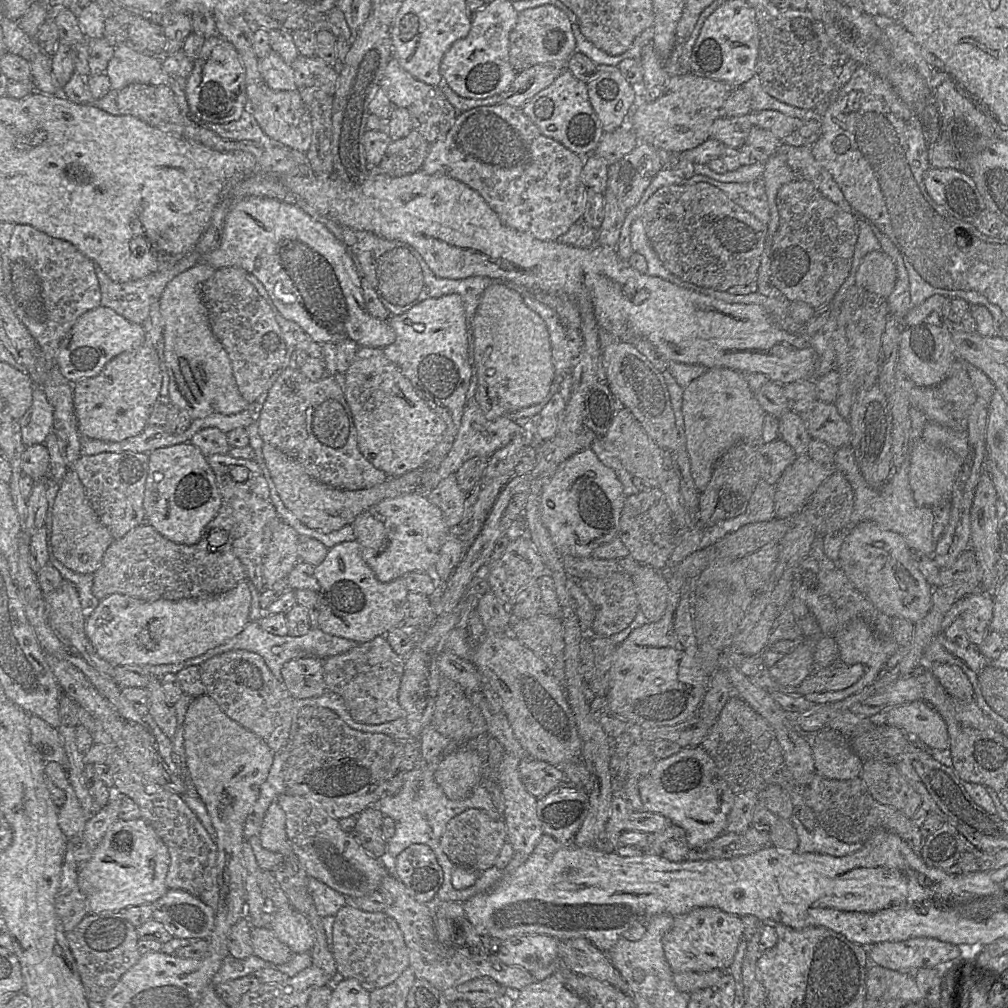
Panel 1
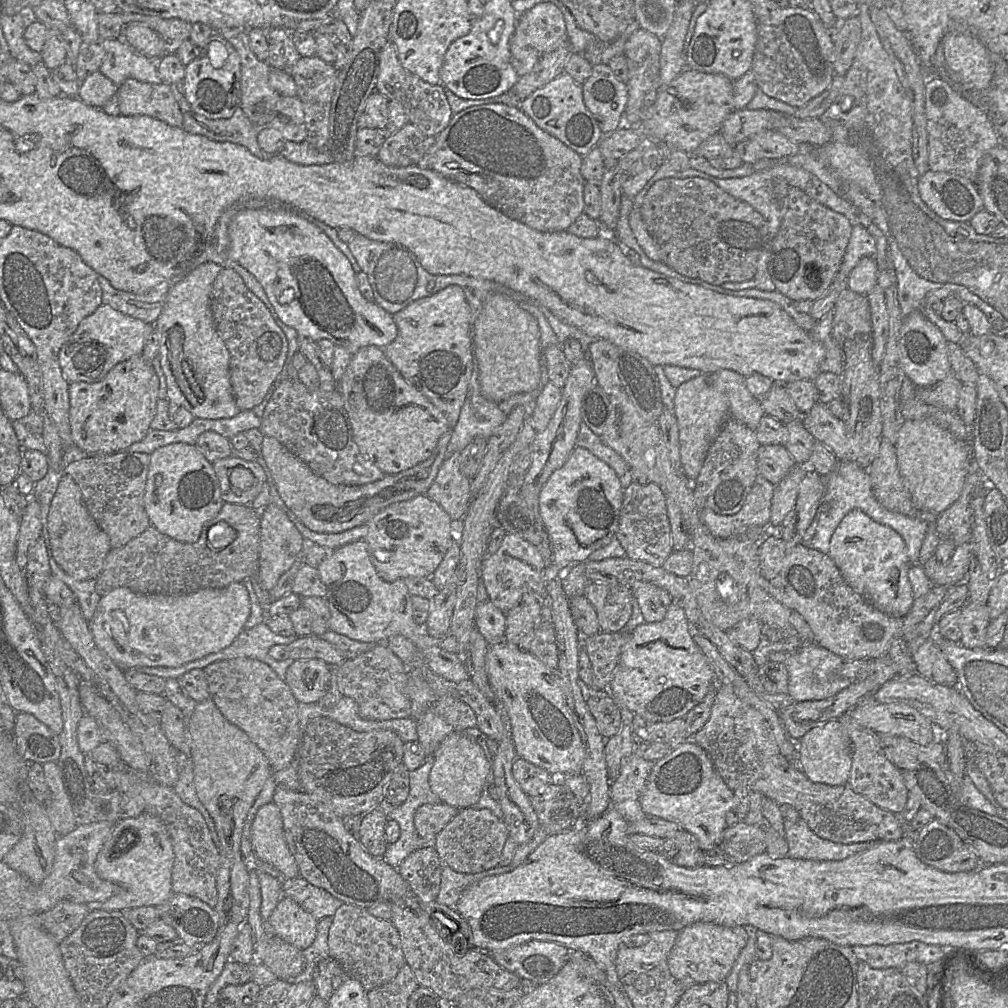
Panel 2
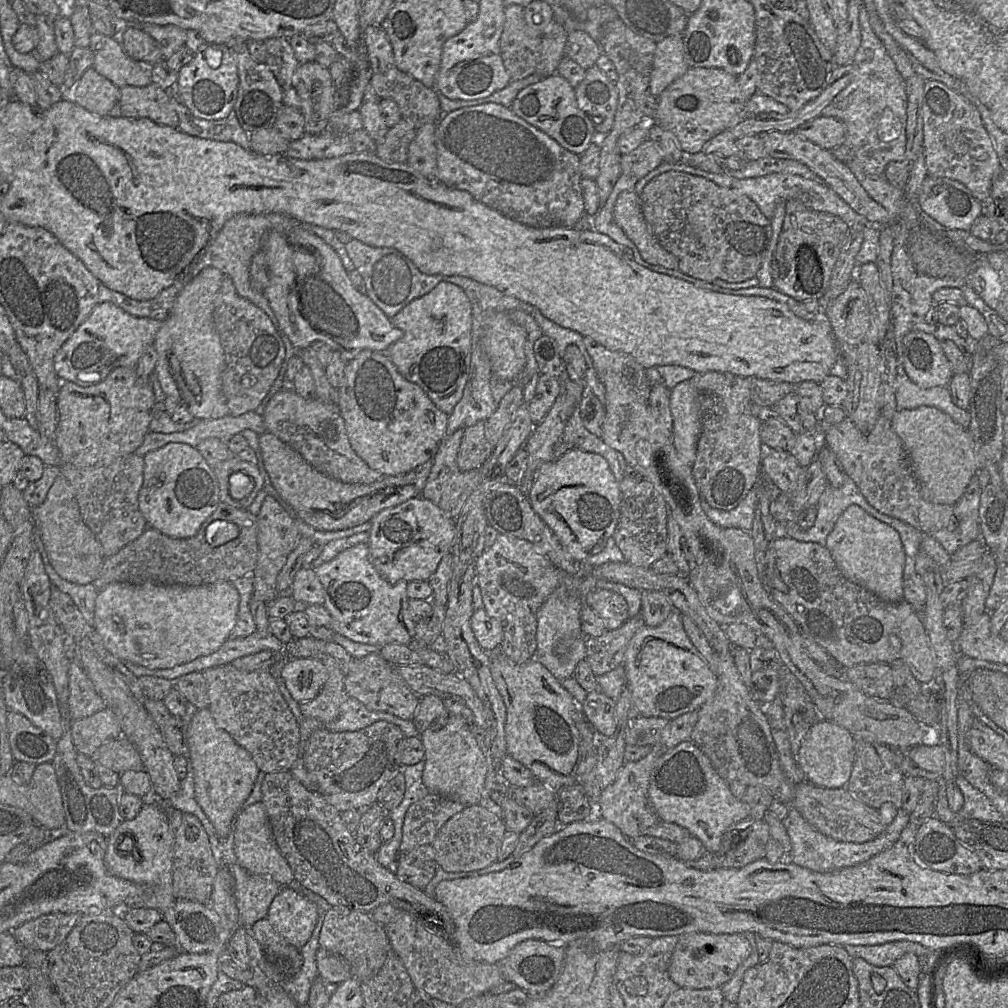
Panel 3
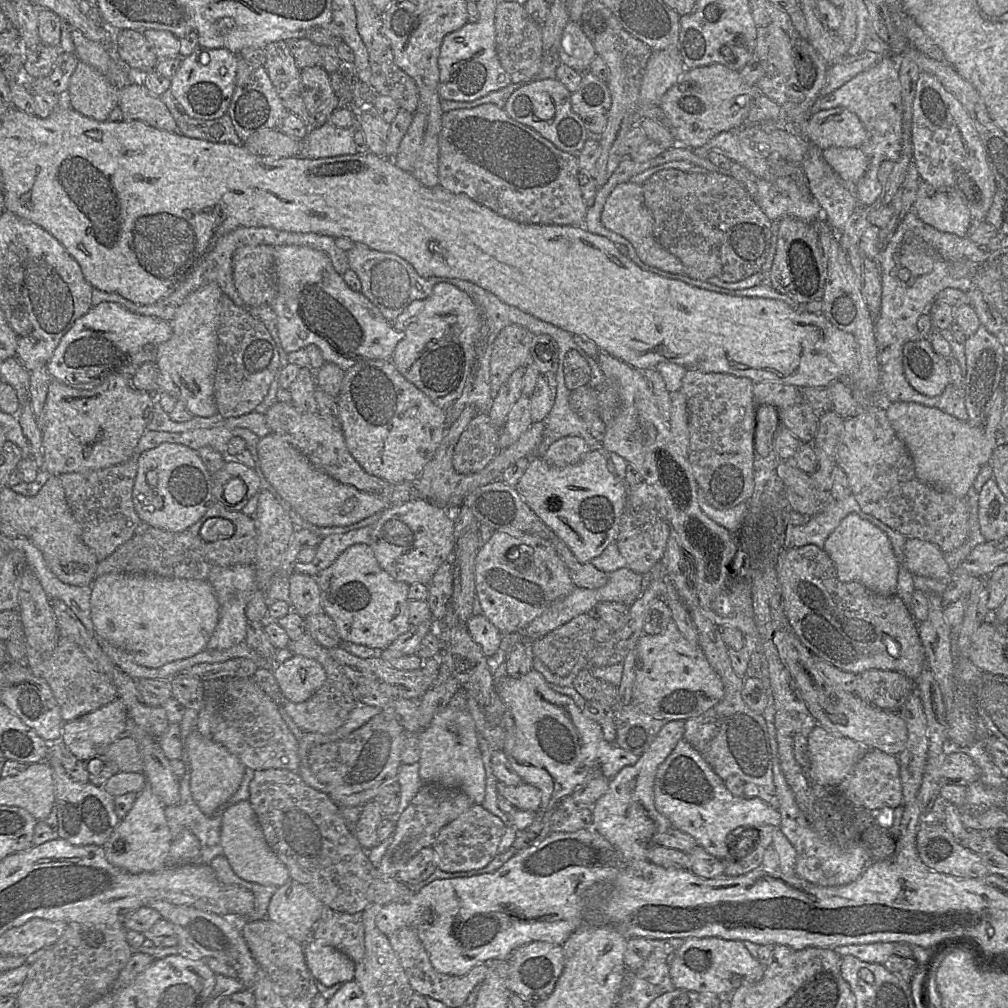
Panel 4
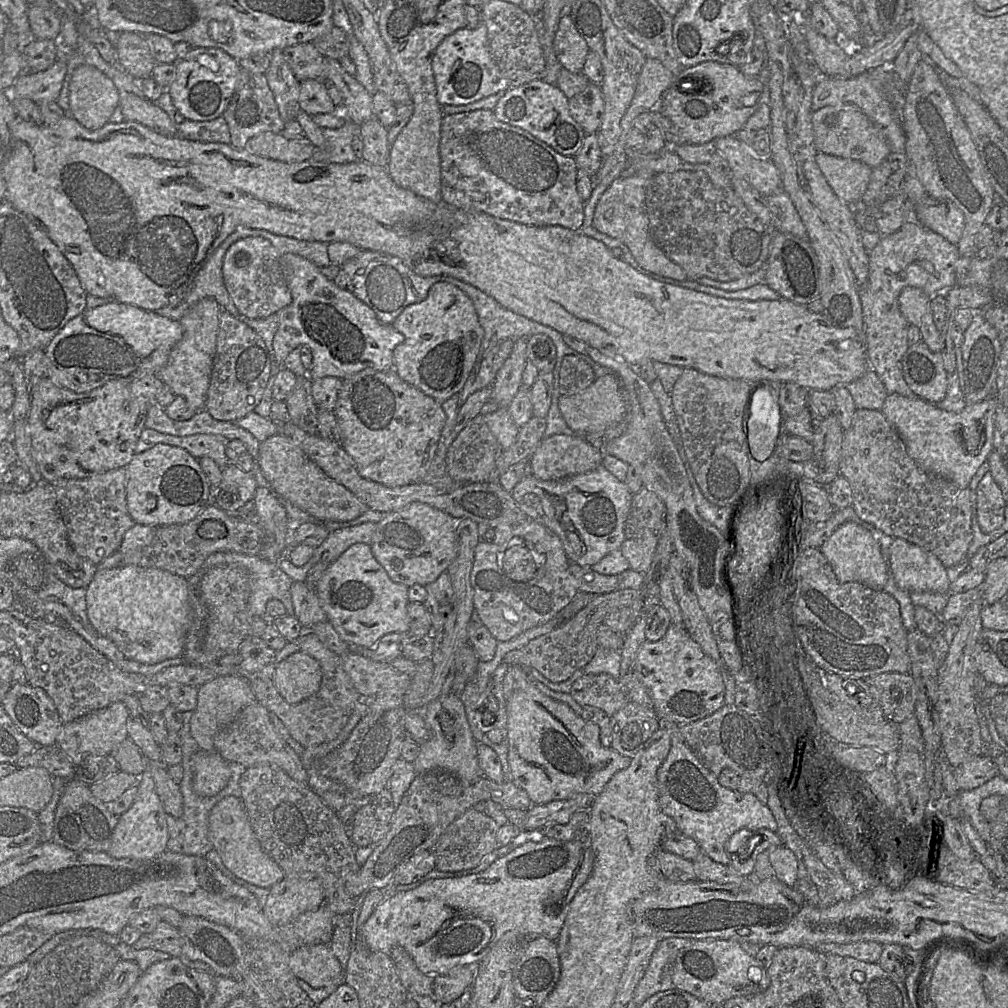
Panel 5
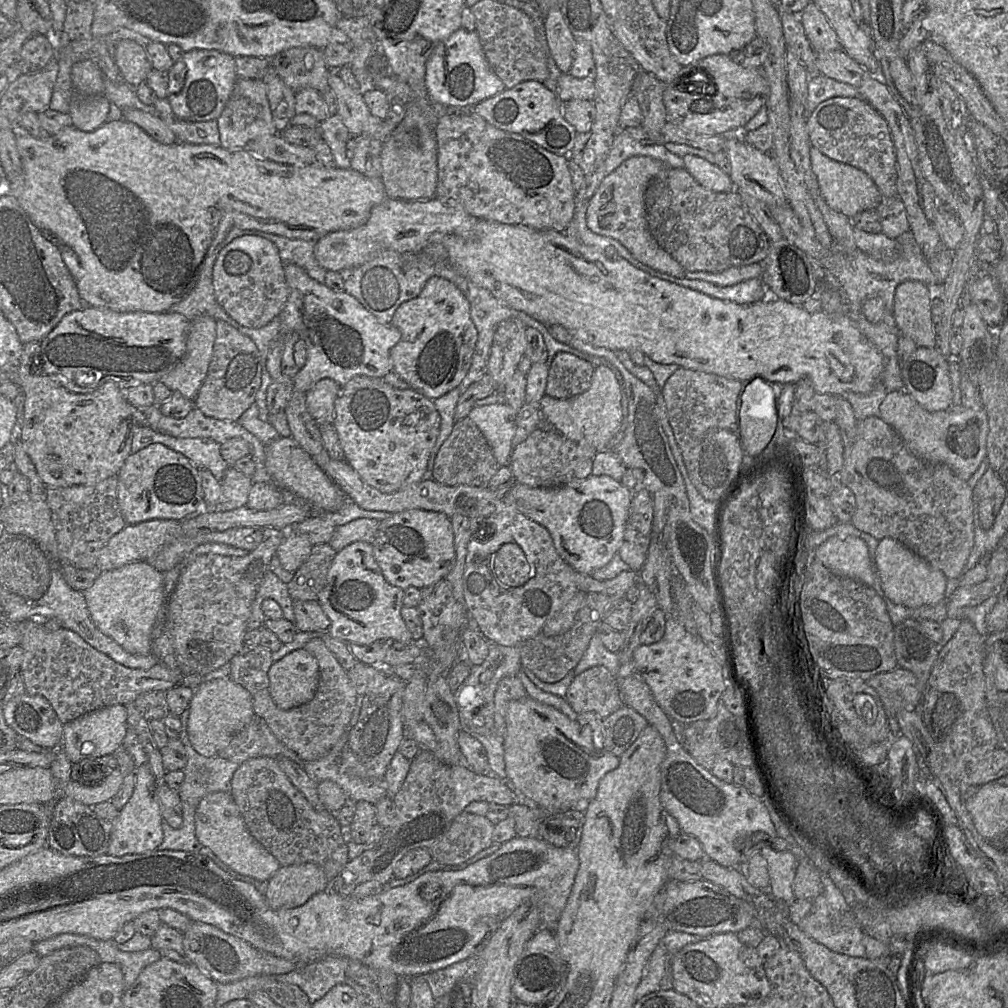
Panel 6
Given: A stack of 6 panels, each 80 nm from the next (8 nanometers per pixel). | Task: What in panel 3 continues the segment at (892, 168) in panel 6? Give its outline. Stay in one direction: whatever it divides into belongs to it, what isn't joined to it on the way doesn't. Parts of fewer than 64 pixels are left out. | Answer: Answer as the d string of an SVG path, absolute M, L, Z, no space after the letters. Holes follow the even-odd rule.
M819 115L794 132L824 149L832 150L844 143L846 127L837 118Z

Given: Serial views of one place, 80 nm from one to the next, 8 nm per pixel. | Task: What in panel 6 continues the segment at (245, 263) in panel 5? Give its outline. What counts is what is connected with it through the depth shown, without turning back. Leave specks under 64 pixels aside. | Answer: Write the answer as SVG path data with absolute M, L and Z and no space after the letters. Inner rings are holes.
M257 235L233 239L217 255L212 271L217 303L238 324L261 328L278 316L288 298L284 265L276 245Z

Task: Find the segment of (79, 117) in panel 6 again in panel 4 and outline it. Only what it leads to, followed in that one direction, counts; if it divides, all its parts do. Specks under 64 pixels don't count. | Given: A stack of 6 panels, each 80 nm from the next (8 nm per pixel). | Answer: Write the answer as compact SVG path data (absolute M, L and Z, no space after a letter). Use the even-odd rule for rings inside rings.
M80 61L70 78L68 96L70 108L102 122L118 106L119 90L104 75Z

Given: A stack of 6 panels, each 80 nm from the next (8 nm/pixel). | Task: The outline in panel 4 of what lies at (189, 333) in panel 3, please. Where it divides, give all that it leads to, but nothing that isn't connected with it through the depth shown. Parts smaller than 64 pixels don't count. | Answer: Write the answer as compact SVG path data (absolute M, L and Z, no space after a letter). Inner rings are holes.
M210 282L189 294L169 322L172 328L171 337L157 348L159 391L167 392L177 401L183 402L193 416L210 417L218 414L214 398L214 378L218 361L217 305L222 294L216 282Z

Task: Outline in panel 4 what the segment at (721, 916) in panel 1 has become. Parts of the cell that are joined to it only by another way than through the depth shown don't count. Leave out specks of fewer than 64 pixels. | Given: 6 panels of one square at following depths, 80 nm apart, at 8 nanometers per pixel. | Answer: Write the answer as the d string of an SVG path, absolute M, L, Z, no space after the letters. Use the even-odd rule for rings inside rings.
M718 937L687 938L676 950L670 968L671 980L678 989L724 996L741 986L760 981L765 966L751 955L741 940Z

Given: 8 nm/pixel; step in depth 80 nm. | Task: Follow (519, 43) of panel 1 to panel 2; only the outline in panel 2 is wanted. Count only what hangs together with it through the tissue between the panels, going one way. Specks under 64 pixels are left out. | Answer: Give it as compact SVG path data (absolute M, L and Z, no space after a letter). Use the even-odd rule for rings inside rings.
M538 3L519 15L520 21L526 19L528 44L541 55L554 51L567 40L563 14L553 3Z

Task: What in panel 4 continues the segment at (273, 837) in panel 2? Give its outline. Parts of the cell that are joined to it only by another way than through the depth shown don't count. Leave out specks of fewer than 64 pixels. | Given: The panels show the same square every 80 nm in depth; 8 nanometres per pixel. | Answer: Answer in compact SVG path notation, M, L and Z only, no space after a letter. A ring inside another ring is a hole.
M248 800L239 801L221 813L222 854L241 879L264 886L280 887L290 881L287 867L267 844L255 811Z

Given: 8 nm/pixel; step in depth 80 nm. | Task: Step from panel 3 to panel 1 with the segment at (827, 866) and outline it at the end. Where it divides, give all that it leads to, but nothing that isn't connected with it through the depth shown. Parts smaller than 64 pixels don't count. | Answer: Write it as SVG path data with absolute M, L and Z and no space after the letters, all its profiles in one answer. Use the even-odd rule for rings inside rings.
M794 814L791 815L789 821L798 837L798 846L795 852L799 854L814 853L843 857L860 850L863 846L863 843L841 842L828 836L819 826L809 831Z

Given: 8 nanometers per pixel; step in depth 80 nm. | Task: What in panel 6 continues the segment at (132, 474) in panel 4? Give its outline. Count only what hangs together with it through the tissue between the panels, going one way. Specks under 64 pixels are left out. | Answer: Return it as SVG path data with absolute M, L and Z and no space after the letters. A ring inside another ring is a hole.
M117 475L91 486L46 488L46 502L51 510L57 545L56 560L60 564L95 569L101 549L127 525L118 506L117 489Z

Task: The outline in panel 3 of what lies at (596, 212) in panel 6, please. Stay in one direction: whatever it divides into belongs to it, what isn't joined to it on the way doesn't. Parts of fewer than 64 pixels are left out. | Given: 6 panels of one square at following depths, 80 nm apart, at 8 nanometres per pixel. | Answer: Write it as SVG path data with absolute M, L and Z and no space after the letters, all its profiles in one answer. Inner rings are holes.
M634 191L621 192L614 205L613 221L635 244L642 259L652 265L678 270L677 258L665 250L647 224Z

